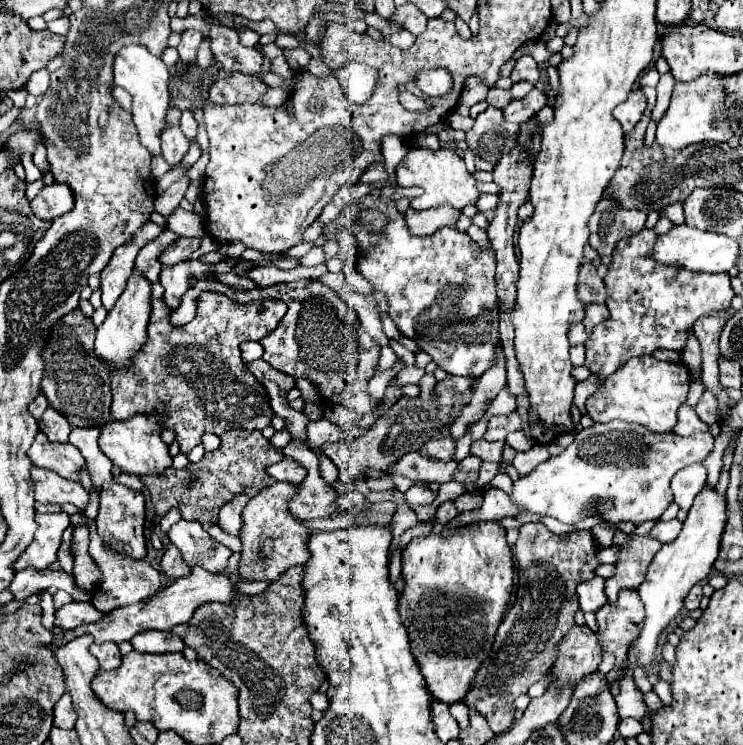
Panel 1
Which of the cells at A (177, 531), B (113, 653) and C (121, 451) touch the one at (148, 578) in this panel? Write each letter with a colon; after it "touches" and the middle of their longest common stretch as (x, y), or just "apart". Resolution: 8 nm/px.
A: apart
B: apart
C: apart

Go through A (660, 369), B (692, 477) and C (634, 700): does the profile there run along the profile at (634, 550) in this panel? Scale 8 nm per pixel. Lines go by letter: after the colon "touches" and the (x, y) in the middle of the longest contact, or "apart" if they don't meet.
A: apart
B: apart
C: touches (648, 566)

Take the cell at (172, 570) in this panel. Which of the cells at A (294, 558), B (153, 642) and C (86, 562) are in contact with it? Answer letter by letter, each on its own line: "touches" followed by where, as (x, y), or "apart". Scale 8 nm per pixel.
A: apart
B: apart
C: apart

